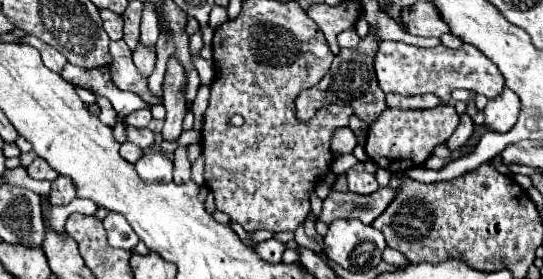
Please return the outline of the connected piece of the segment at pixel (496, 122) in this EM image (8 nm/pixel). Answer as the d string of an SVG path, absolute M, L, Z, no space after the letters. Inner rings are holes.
M504 87L504 93L496 97L496 101L490 101L484 109L484 127L494 133L506 133L514 127L518 119L520 103L516 101L516 95Z

